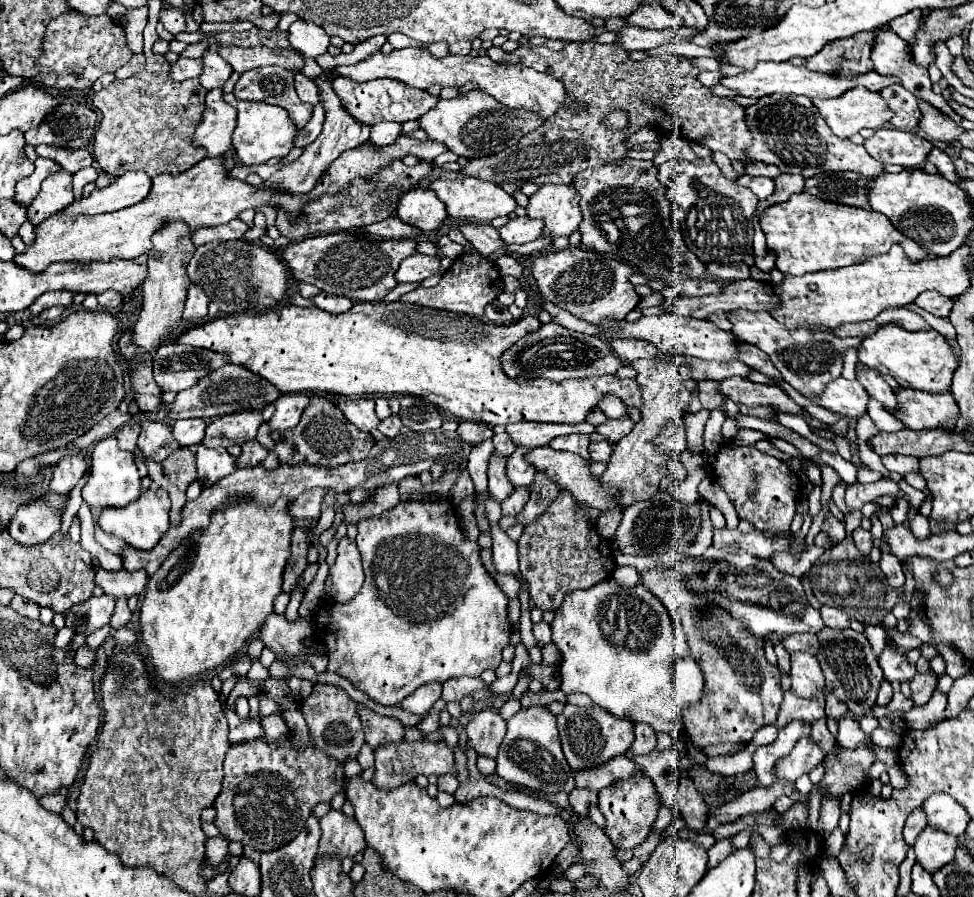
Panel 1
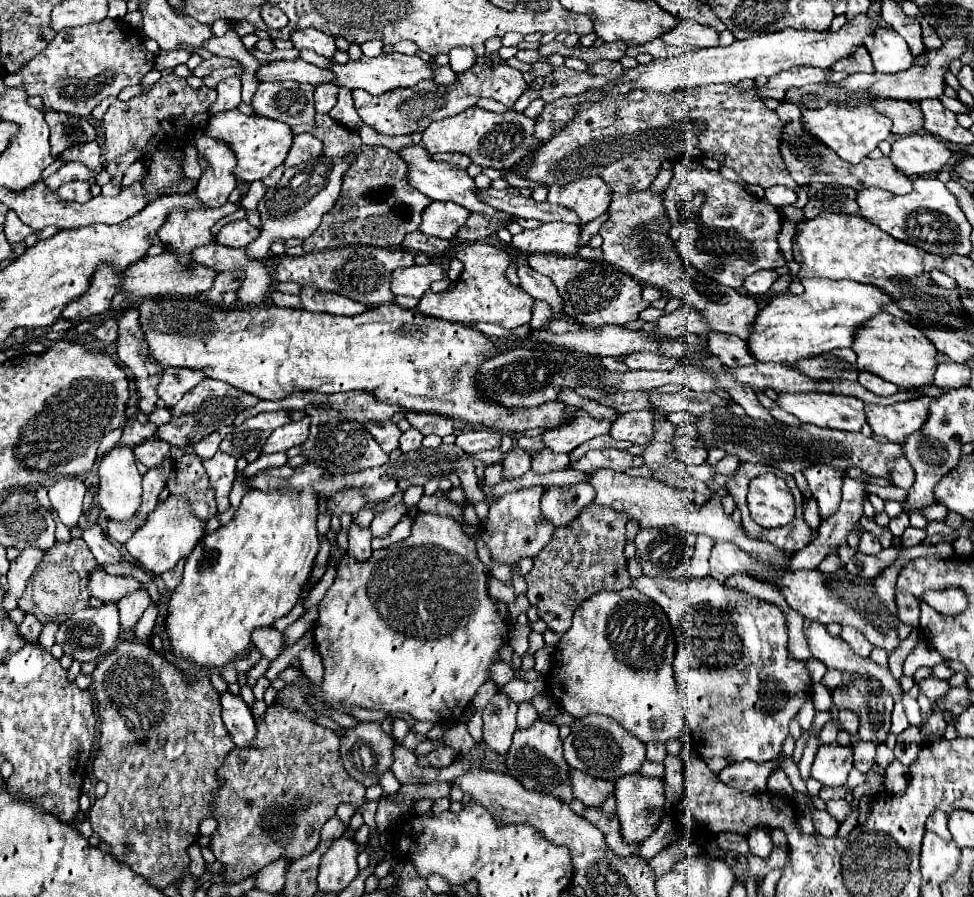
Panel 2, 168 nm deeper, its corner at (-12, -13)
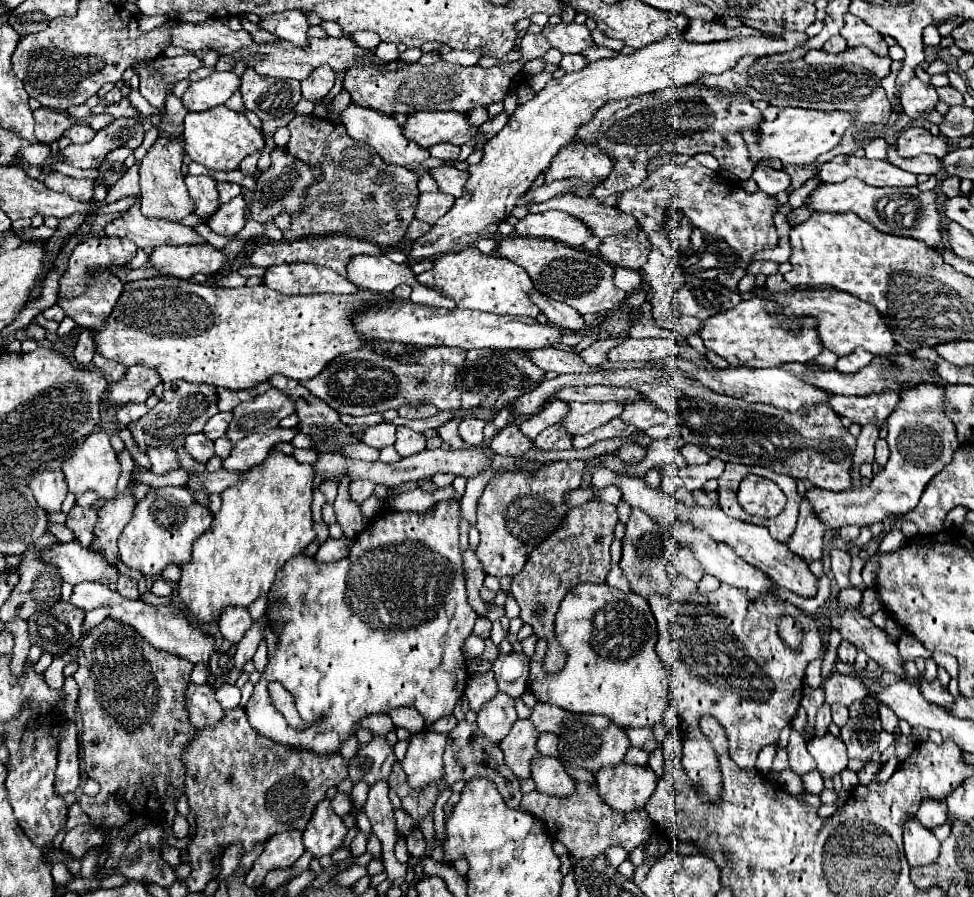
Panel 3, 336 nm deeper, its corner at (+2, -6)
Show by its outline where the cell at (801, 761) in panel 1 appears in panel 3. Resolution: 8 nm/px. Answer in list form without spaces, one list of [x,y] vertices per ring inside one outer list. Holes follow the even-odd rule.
[[[832,734],[810,738],[808,752],[816,760],[816,768],[824,778],[834,778],[848,764],[844,742]]]

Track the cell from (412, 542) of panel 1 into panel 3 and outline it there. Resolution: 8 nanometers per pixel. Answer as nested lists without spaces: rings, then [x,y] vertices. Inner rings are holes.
[[[442,500],[434,510],[422,514],[386,510],[372,518],[346,558],[318,564],[306,554],[298,554],[282,568],[268,600],[284,600],[284,608],[272,612],[272,620],[284,620],[284,628],[276,632],[280,638],[278,650],[270,656],[266,674],[262,672],[246,704],[250,724],[260,734],[284,746],[338,752],[340,742],[346,740],[358,720],[368,714],[386,714],[392,708],[414,706],[426,724],[452,714],[468,680],[462,646],[478,618],[466,600],[468,594],[464,594],[458,510],[456,500]],[[272,680],[282,682],[286,690],[290,690],[306,728],[290,728],[284,716],[272,706],[266,688]]]

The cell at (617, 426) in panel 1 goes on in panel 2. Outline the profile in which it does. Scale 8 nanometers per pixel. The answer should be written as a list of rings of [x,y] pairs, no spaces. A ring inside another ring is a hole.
[[[642,409],[620,415],[610,429],[610,435],[616,439],[632,441],[636,445],[644,445],[654,437],[654,411]]]

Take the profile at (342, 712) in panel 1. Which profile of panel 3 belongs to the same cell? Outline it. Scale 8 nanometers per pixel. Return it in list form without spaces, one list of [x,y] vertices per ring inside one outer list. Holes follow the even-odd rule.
[[[372,736],[368,744],[358,744],[358,752],[348,760],[348,780],[374,784],[376,780],[388,780],[396,756],[392,746],[382,736]]]

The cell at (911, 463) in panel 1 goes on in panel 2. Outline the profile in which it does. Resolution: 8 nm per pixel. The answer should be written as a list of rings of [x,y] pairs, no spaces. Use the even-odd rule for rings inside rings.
[[[896,457],[896,461],[888,461],[888,471],[890,471],[890,479],[896,487],[902,489],[910,489],[914,483],[914,471],[910,467],[910,463],[906,461],[906,457]]]

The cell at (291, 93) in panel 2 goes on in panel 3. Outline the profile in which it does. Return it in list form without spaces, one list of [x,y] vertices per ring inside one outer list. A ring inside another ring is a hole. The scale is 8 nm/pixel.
[[[250,68],[242,74],[240,80],[244,106],[246,110],[252,110],[260,120],[286,116],[302,100],[300,82],[292,78],[260,76]]]

